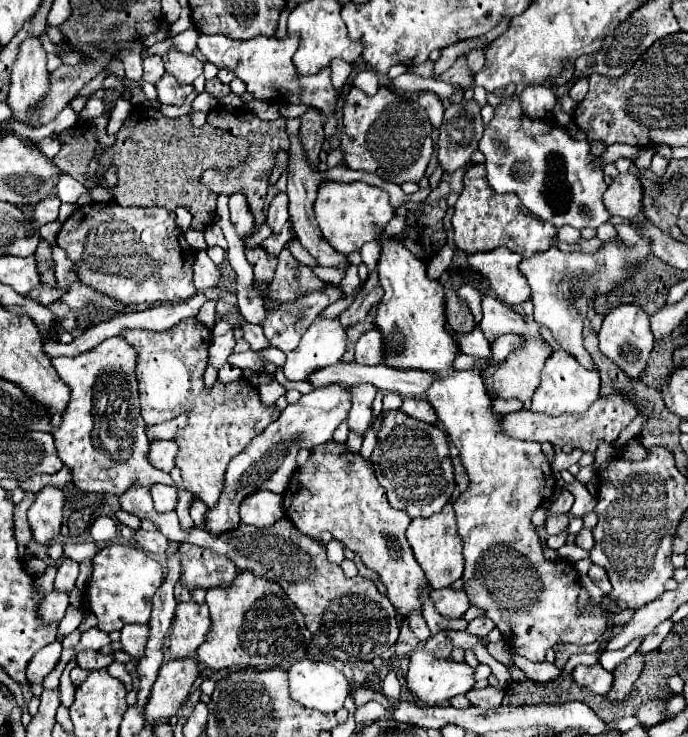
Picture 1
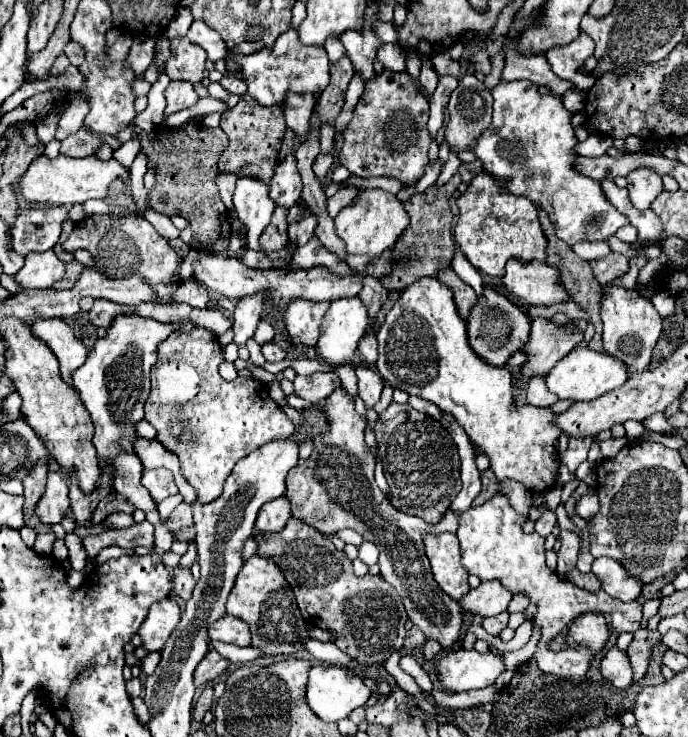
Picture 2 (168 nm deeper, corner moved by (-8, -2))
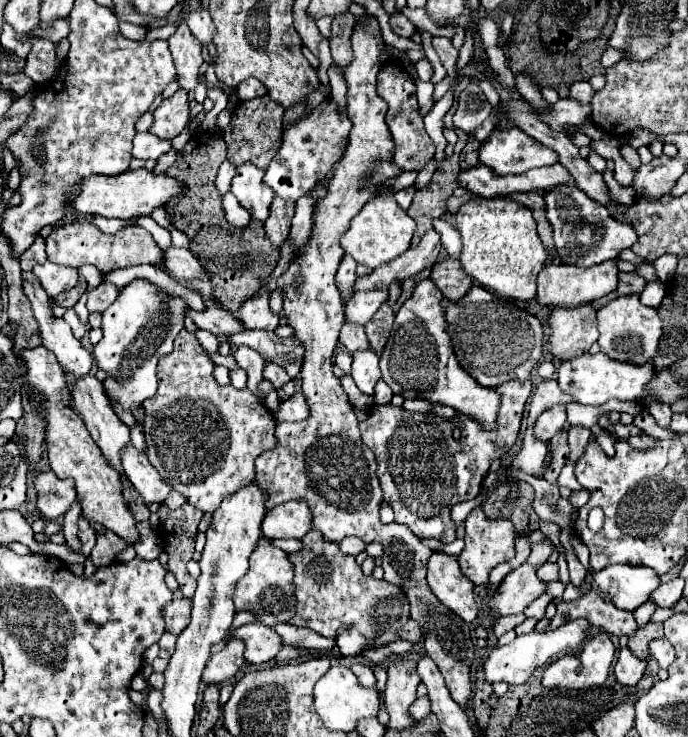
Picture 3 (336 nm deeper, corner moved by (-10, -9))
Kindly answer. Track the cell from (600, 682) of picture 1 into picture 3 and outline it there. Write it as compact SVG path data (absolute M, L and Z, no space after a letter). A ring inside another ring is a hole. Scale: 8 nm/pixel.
M622 647L620 657L616 661L616 669L614 669L618 683L636 685L642 679L646 665L648 665L648 659L638 659L634 653L630 653L628 647Z

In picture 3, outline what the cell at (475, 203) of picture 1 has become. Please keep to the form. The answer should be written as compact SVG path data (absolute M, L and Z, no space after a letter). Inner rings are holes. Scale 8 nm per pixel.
M472 199L460 207L456 213L456 229L462 237L462 253L460 263L462 269L484 289L502 297L514 297L522 301L534 299L536 293L536 275L546 265L546 251L536 233L536 221L532 211L524 205L510 199Z

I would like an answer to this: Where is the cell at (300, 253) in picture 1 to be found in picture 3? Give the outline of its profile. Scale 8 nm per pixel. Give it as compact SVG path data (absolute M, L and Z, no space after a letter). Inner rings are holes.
M246 163L236 169L236 175L232 179L232 193L238 197L240 205L258 221L266 221L270 213L270 203L274 199L274 191L264 185L262 177L262 169Z

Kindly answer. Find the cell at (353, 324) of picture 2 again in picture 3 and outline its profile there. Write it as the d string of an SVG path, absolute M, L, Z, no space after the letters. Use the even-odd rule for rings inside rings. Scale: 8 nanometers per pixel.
M370 289L362 293L354 293L354 297L346 303L346 321L366 325L370 317L378 311L378 305L388 301L388 289Z

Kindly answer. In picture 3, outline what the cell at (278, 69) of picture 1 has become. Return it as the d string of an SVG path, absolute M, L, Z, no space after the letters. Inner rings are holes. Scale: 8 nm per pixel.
M198 7L194 11L188 13L188 27L194 33L194 37L202 43L202 45L210 45L212 43L212 35L214 35L214 23L212 17L208 13L206 7Z

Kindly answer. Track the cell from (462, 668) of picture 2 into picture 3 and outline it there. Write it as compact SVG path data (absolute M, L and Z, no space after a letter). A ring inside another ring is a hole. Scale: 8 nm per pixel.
M574 619L558 629L546 629L546 631L530 631L526 635L518 635L512 643L504 645L504 647L496 647L490 657L484 661L484 673L486 673L486 681L490 683L498 683L498 681L506 681L510 685L518 685L524 683L536 667L542 667L548 659L552 659L558 653L576 653L578 647L588 639L588 631L590 631L590 621L588 619Z

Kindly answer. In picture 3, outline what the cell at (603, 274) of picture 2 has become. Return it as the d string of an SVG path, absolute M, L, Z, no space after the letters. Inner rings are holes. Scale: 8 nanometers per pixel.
M620 273L618 279L620 279L618 289L616 289L618 295L632 295L632 293L640 295L640 293L644 291L646 281L644 281L644 277L638 275L638 273Z

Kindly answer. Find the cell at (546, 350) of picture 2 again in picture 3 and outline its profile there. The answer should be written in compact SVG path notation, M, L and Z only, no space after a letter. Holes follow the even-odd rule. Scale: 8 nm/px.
M592 303L574 309L554 309L550 315L550 353L562 361L584 355L598 339Z

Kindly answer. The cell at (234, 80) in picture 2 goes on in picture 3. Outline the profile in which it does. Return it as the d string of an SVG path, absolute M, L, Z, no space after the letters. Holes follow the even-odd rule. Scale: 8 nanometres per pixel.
M250 77L250 79L246 79L246 81L242 81L242 83L238 85L238 99L240 99L240 101L242 101L242 99L262 97L262 95L266 95L266 87L264 87L258 79L254 79L254 77Z

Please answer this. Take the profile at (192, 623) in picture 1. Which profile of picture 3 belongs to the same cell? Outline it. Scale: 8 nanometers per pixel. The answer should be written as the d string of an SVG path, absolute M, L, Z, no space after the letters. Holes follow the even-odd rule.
M262 623L242 625L240 629L234 631L232 637L240 637L246 643L246 661L254 665L272 661L280 653L280 649L286 645L274 629Z

